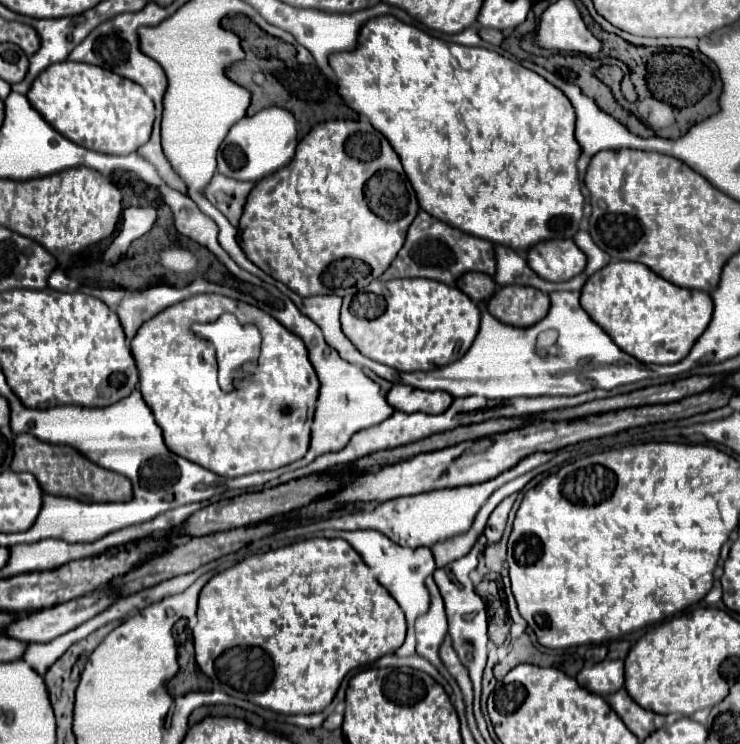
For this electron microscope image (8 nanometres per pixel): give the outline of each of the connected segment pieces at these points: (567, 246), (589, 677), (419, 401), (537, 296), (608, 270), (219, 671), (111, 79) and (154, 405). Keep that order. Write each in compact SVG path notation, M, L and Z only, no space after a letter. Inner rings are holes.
M550 239L532 247L526 255L528 265L550 281L570 281L586 267L586 255L572 239Z
M604 659L578 673L578 683L588 691L608 697L624 687L624 663L620 659Z
M396 383L388 391L388 403L404 413L442 413L450 407L452 397L446 391L422 391L410 385Z
M508 285L494 293L488 311L512 327L530 327L548 315L550 299L534 287Z
M608 263L582 287L582 309L612 337L612 341L642 363L678 363L712 319L712 297L704 291L678 287L640 263Z
M308 539L308 541L302 541L302 543L280 547L276 551L268 551L264 555L254 555L254 557L248 557L248 559L240 561L238 565L214 575L204 585L204 589L200 593L196 617L197 623L192 635L194 635L195 661L198 663L198 667L202 669L202 673L206 673L212 681L216 681L220 685L220 689L226 691L228 695L238 697L238 699L246 699L254 705L260 703L262 689L266 687L264 683L268 681L268 699L262 701L258 707L264 707L264 709L270 709L270 711L276 711L276 713L284 713L284 715L324 711L332 703L332 699L334 699L334 695L336 695L336 691L338 691L338 687L340 687L340 683L342 683L342 679L346 677L348 671L352 671L360 665L366 665L366 663L374 663L382 655L394 653L404 643L404 637L406 637L406 619L404 619L404 613L402 613L400 605L374 579L370 567L366 567L362 557L344 539Z
M74 61L50 65L34 79L26 97L58 133L92 151L134 153L152 133L154 103L146 91L138 83L96 65Z
M194 295L148 319L132 339L132 355L140 371L140 391L144 395L144 401L152 409L156 423L164 431L168 449L172 449L174 453L222 477L242 477L256 471L278 469L306 455L320 383L314 367L308 361L304 341L298 335L286 331L282 323L278 323L262 309L224 295ZM224 313L234 313L242 323L254 323L262 331L262 351L254 365L254 371L234 393L220 391L212 347L202 345L202 341L194 339L194 335L190 333L192 323L212 323Z

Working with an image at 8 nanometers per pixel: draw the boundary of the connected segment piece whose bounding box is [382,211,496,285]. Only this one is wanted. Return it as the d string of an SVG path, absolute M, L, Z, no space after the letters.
M418 211L416 219L412 221L408 229L408 237L392 265L382 275L384 281L394 277L426 277L434 281L442 281L446 285L454 285L458 275L464 275L466 271L478 271L486 275L496 275L496 253L494 245L486 239L478 239L474 235L462 233L460 229L454 229L438 219L434 219L426 211Z

